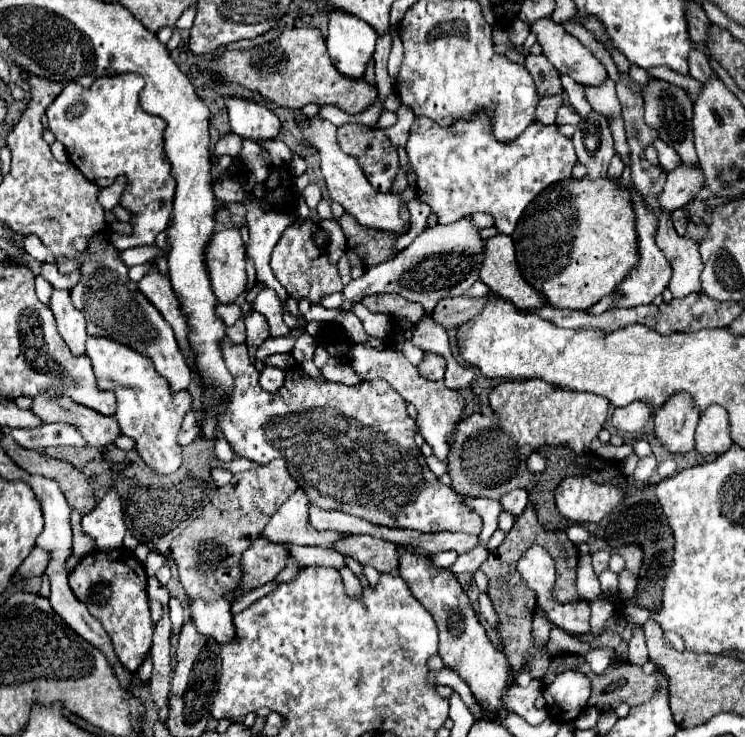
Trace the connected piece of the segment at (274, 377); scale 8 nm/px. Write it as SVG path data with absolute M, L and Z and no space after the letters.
M265 366L265 370L259 376L259 384L267 392L269 390L277 392L277 388L283 386L283 380L285 380L285 372L281 368L275 368L275 366Z

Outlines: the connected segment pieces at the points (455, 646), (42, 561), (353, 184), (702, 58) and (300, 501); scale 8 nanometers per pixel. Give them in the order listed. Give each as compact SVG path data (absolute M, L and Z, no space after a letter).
M401 552L399 572L401 578L407 582L407 586L411 588L413 596L435 618L435 624L439 628L439 656L443 658L445 666L455 670L469 684L473 698L483 710L489 712L505 710L501 696L513 684L513 670L505 654L497 650L487 638L485 628L479 624L477 614L457 578L447 568L435 568L431 558L415 552Z
M33 548L31 554L25 558L25 562L19 566L19 574L25 578L33 578L33 576L43 576L45 568L49 566L49 552L41 550L41 548Z
M317 116L313 118L305 118L305 120L297 120L301 130L303 130L303 136L317 148L317 152L321 154L321 172L323 172L323 178L325 178L325 184L327 184L327 192L331 196L333 202L341 204L345 208L345 212L349 212L351 216L357 218L357 222L365 228L373 228L373 230L379 230L379 232L391 232L395 236L401 236L401 234L407 234L409 232L409 222L401 220L399 216L399 206L401 202L407 202L407 200L413 200L415 198L415 190L407 188L403 194L381 194L377 192L369 180L365 178L363 170L359 168L357 160L353 156L347 156L339 144L337 144L337 126L333 126L331 122L325 122Z
M693 50L689 54L689 72L699 82L707 82L711 76L715 76L715 70L709 64L709 58L701 50Z
M299 488L299 490L295 490L293 492L293 496L279 508L279 512L276 512L272 517L269 523L265 526L259 536L263 536L263 538L267 538L269 541L274 543L291 543L291 544L303 544L303 546L333 546L333 544L337 544L339 542L339 538L341 536L345 536L345 534L341 534L341 532L319 532L319 530L315 530L309 522L307 522L307 506L309 506L309 500L307 500L307 496L305 496L305 492Z

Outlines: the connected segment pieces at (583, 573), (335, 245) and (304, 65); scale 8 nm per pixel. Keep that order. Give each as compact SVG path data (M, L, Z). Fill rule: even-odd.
M579 558L577 566L577 590L583 600L595 600L601 594L599 580L591 568L591 558Z
M319 219L319 223L324 230L329 232L329 242L327 244L329 259L332 263L337 263L346 253L346 238L337 221Z
M285 28L271 42L245 50L227 50L225 54L209 60L207 74L213 82L241 84L251 92L259 92L277 106L293 110L299 110L305 104L329 104L347 114L359 114L367 110L377 96L377 90L365 80L351 80L337 72L327 56L325 38L317 28Z

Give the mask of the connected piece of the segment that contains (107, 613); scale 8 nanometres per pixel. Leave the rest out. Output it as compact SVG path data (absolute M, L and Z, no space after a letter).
M117 548L111 552L91 552L69 574L69 586L75 596L87 606L87 610L103 624L113 640L115 654L125 664L125 668L135 672L145 660L153 636L147 598L147 572L139 564L135 554L127 548Z

